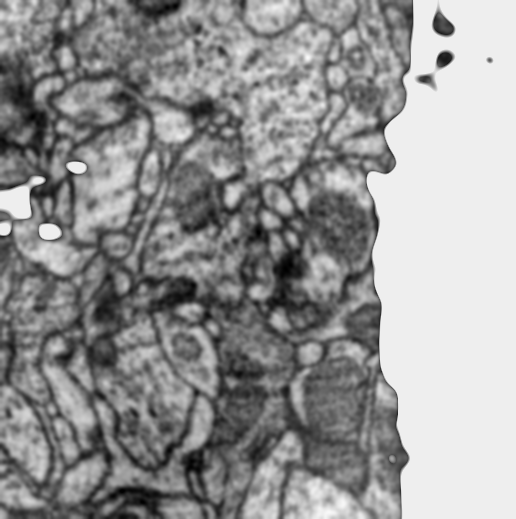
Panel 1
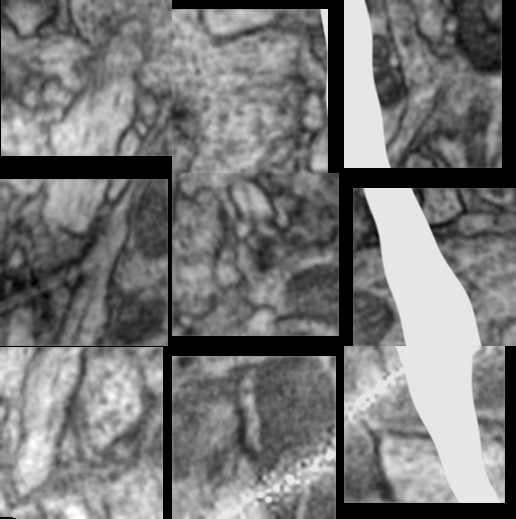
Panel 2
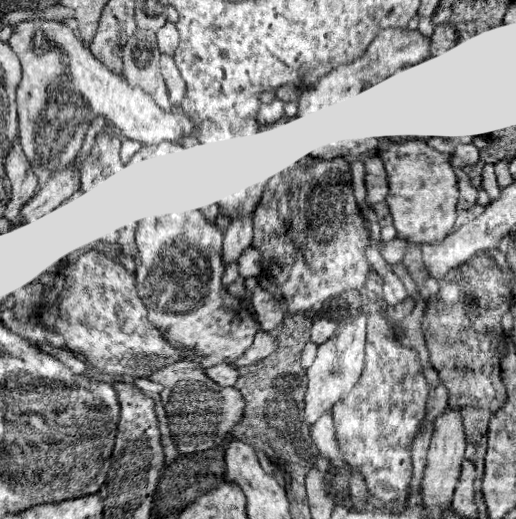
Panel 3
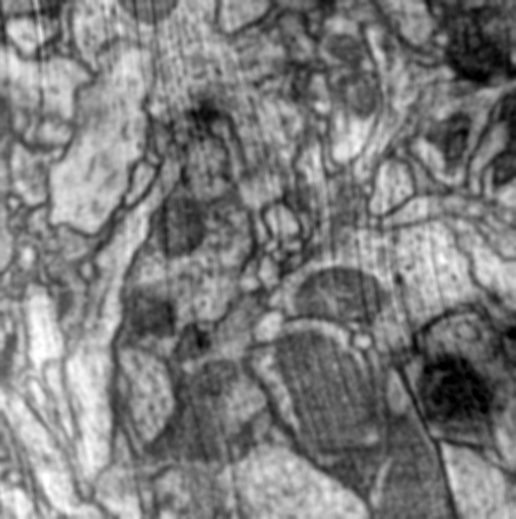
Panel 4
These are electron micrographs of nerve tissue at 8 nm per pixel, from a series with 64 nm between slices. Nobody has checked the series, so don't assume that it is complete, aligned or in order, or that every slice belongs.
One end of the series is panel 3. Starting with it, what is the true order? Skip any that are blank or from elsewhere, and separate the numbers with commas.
3, 1, 2, 4

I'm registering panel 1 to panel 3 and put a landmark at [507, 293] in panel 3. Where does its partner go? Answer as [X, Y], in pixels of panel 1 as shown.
[5, 297]

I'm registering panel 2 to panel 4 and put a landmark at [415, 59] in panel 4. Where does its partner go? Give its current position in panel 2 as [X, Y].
[431, 50]

